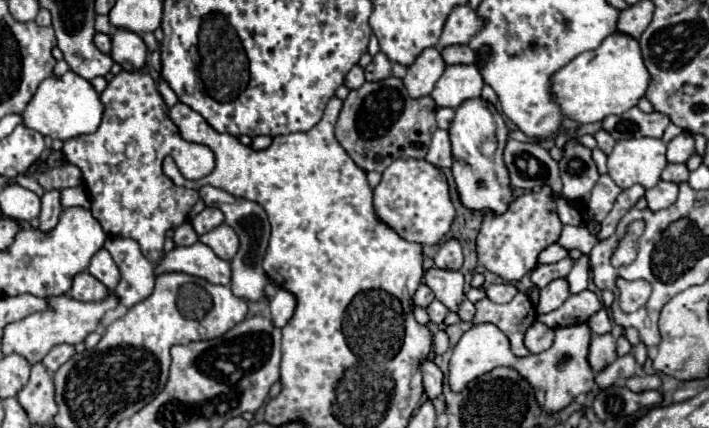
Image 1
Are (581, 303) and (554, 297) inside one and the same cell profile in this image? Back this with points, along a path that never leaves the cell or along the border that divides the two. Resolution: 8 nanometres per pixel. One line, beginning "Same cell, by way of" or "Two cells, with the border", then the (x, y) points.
Two cells, with the border (537, 315), (549, 314), (550, 312), (557, 310), (558, 308), (560, 308), (560, 306), (562, 306), (562, 304), (564, 304), (564, 302), (571, 295)

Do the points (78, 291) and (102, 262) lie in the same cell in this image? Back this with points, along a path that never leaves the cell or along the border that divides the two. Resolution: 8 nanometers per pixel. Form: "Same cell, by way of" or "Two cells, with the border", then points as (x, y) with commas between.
Two cells, with the border (87, 271), (112, 292)

